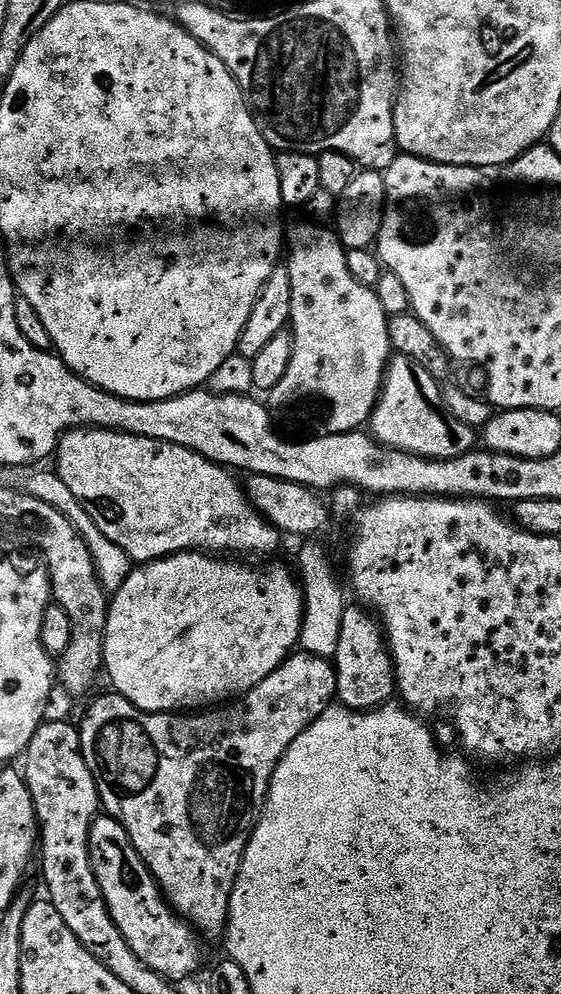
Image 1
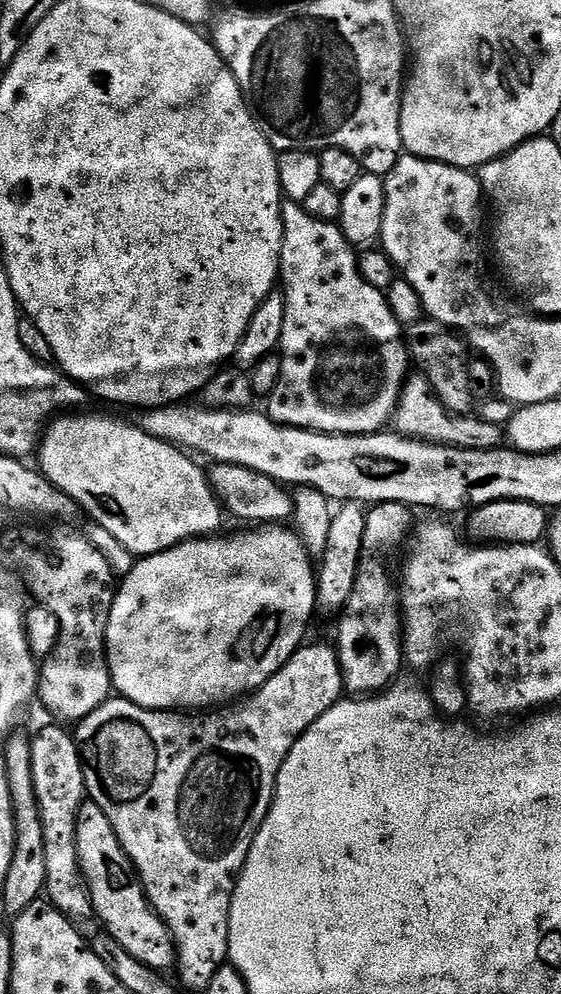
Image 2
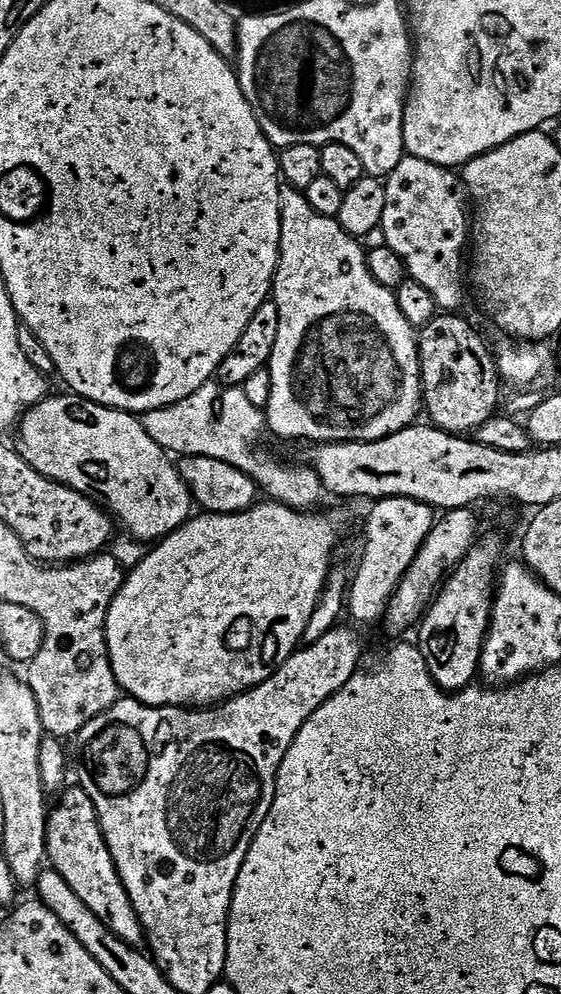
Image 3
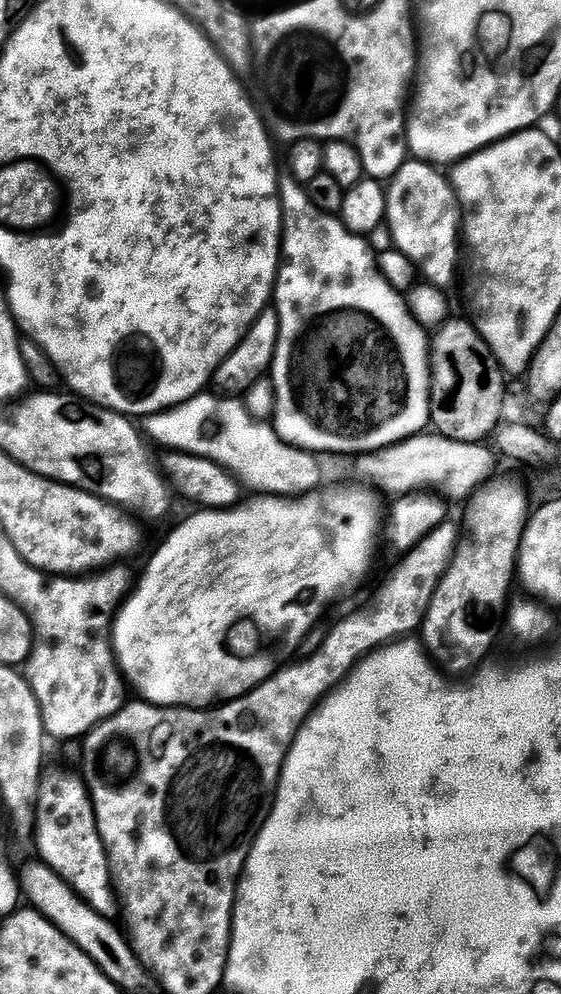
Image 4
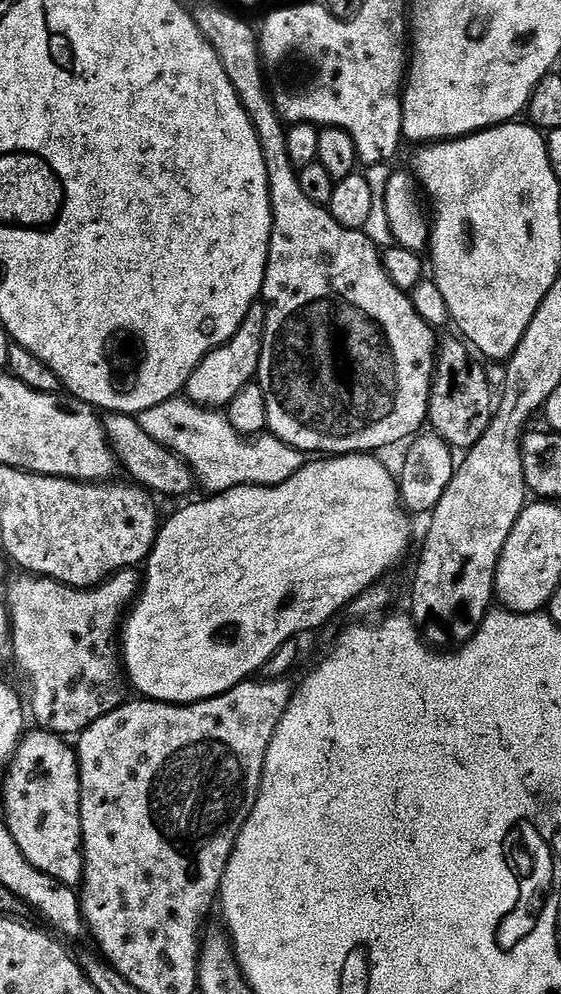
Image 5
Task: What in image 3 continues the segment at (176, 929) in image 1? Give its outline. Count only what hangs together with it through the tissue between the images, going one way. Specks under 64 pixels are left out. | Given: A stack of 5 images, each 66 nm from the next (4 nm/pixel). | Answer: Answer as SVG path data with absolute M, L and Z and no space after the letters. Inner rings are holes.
M70 788L59 797L60 805L57 808L55 805L48 813L48 860L51 867L113 934L127 944L139 945L139 940L141 943L145 939L144 928L104 841L94 802L84 788Z

